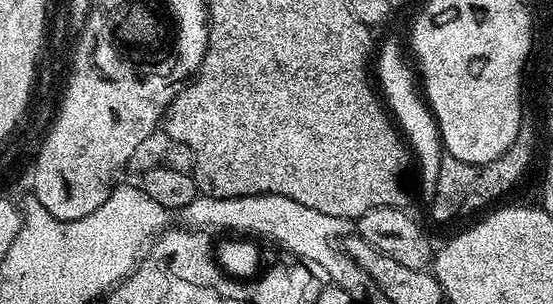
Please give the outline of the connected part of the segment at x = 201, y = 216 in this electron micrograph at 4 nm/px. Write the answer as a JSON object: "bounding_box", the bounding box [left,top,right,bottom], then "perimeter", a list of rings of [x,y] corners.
{"bounding_box":[180,195,340,263],"perimeter":[[[196,195],[180,210],[180,217],[183,226],[195,231],[253,235],[255,238],[267,237],[268,240],[299,253],[302,256],[299,258],[306,263],[315,263],[314,261],[321,259],[322,248],[325,247],[326,241],[337,239],[340,225],[339,218],[320,215],[320,211],[312,211],[312,207],[296,203],[296,199],[284,199],[284,195],[248,195],[236,199],[216,199]]]}

